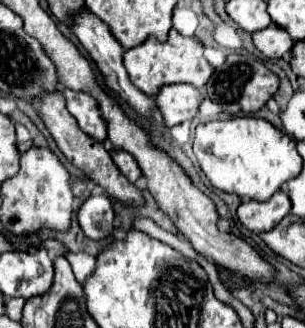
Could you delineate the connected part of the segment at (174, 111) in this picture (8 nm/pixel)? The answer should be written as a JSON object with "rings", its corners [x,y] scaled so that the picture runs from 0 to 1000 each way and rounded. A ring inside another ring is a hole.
{"rings":[[[534,259],[502,302],[541,381],[567,387],[646,351],[659,284],[633,259]]]}

